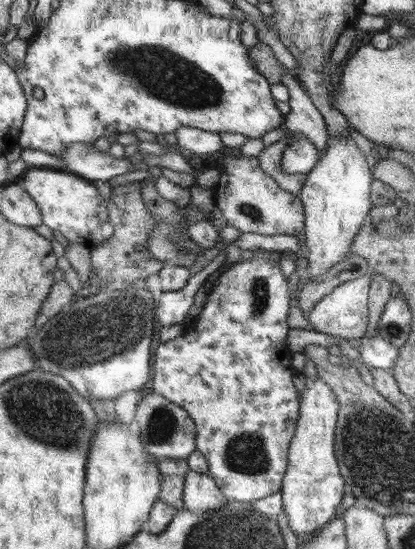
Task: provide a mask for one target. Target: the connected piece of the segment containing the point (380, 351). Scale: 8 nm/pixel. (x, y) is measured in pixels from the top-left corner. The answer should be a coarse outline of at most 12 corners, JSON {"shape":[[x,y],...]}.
{"shape":[[379,335],[364,337],[358,351],[366,367],[391,371],[399,355]]}

